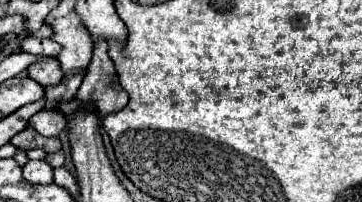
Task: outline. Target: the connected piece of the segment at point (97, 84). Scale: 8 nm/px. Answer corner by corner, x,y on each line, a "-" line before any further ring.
93,39
93,57
77,97
79,101
93,101
99,119
123,109
123,105
129,101
125,89
115,79
115,67
107,55
105,39

